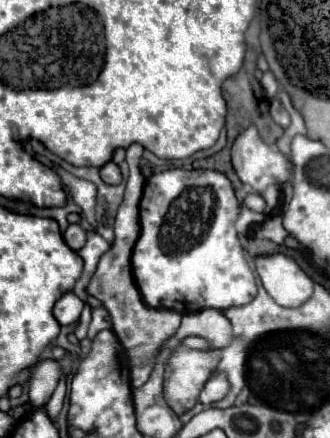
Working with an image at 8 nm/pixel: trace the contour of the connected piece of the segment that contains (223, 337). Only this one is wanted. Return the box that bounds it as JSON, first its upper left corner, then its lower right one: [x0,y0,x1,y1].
[172,308,232,350]

